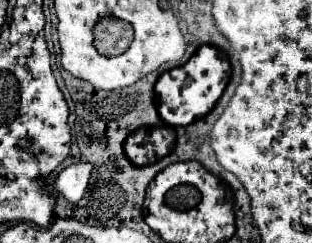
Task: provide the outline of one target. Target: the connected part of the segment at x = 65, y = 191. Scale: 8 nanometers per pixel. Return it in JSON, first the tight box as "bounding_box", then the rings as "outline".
{"bounding_box":[53,162,93,204],"outline":[[[79,162],[79,164],[67,166],[65,170],[59,172],[53,192],[75,204],[85,194],[85,188],[91,178],[91,170],[93,170],[93,164],[89,164],[89,162]]]}

